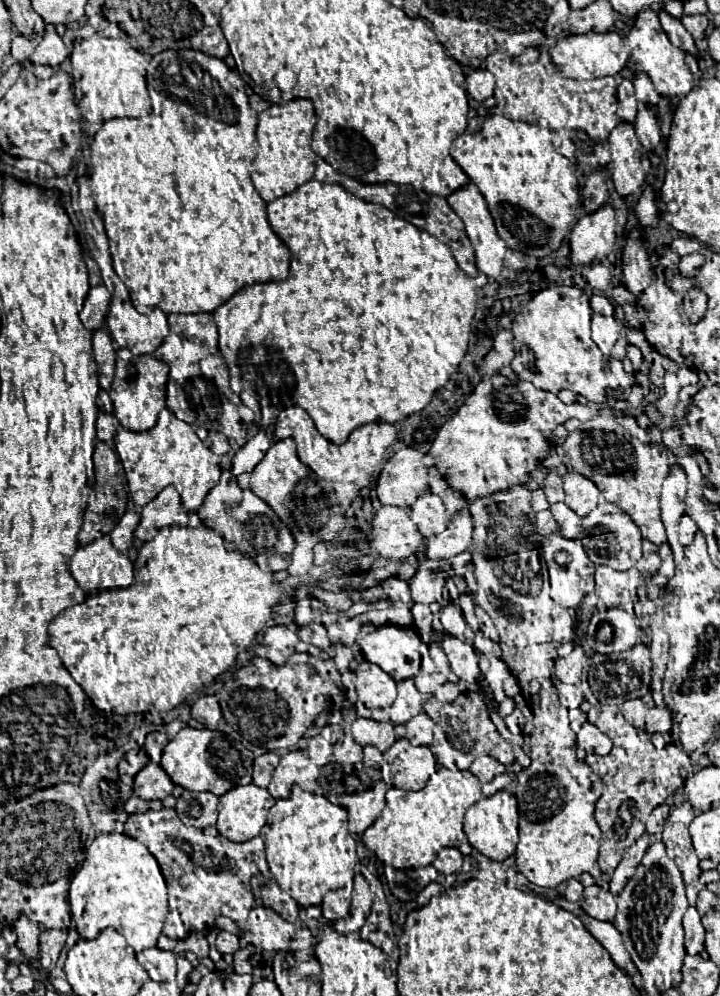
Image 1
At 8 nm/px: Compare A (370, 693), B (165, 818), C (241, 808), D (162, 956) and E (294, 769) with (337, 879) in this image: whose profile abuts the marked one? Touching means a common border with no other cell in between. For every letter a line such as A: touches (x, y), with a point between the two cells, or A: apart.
A: apart
B: touches (273, 877)
C: touches (266, 816)
D: apart
E: touches (290, 790)

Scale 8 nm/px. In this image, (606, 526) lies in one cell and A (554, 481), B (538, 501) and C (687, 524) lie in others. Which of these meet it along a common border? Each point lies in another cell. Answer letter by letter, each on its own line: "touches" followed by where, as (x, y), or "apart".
A: apart
B: apart
C: apart

